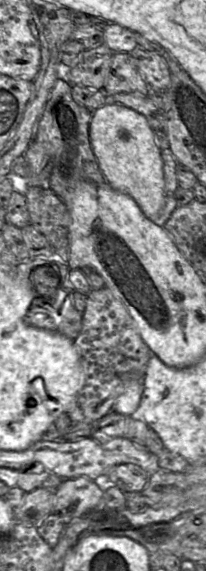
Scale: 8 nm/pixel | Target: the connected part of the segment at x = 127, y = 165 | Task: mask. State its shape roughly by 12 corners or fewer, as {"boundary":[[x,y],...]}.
{"boundary":[[107,102],[89,137],[106,182],[156,223],[161,151],[141,113]]}

